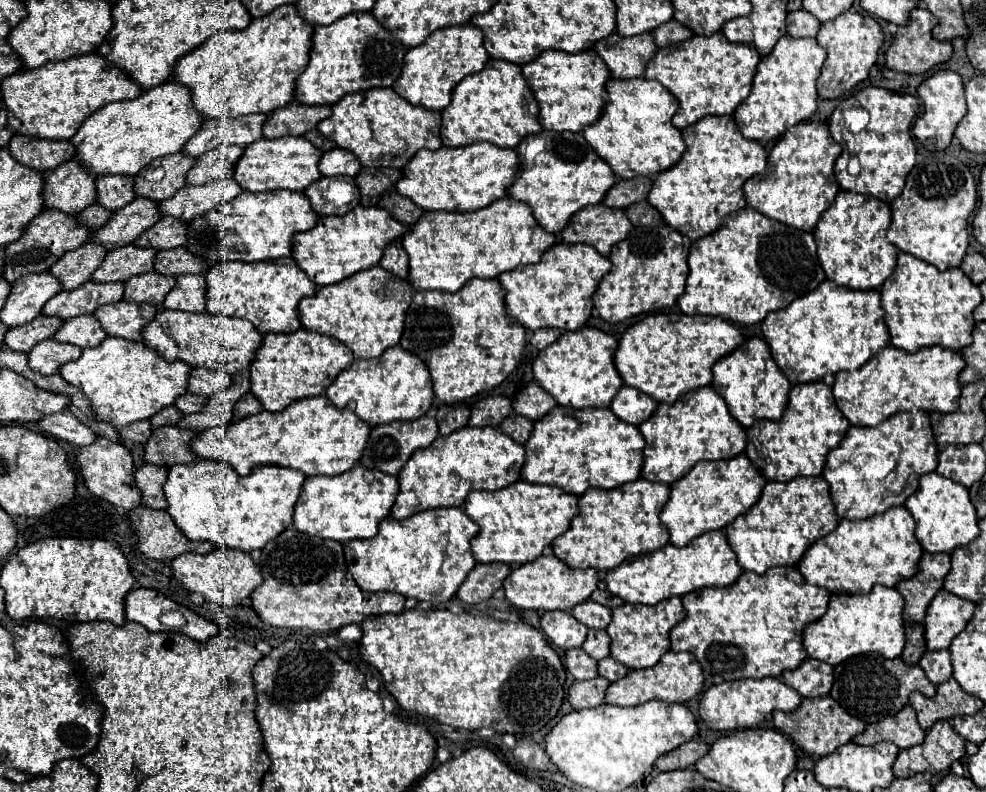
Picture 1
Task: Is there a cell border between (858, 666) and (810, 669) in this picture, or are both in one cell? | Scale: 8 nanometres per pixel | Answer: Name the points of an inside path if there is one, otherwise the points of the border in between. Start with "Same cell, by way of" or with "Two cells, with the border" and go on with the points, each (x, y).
Two cells, with the border (829, 696), (835, 679), (833, 674), (833, 666)

